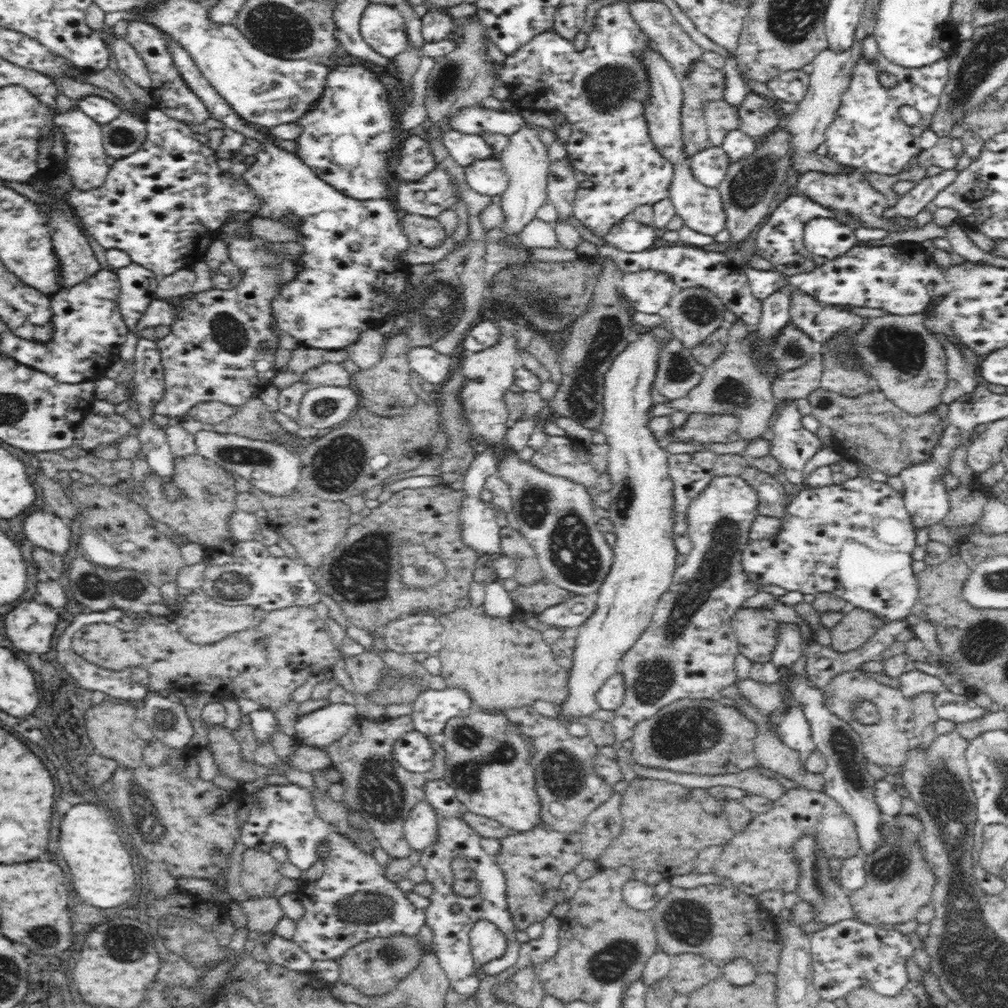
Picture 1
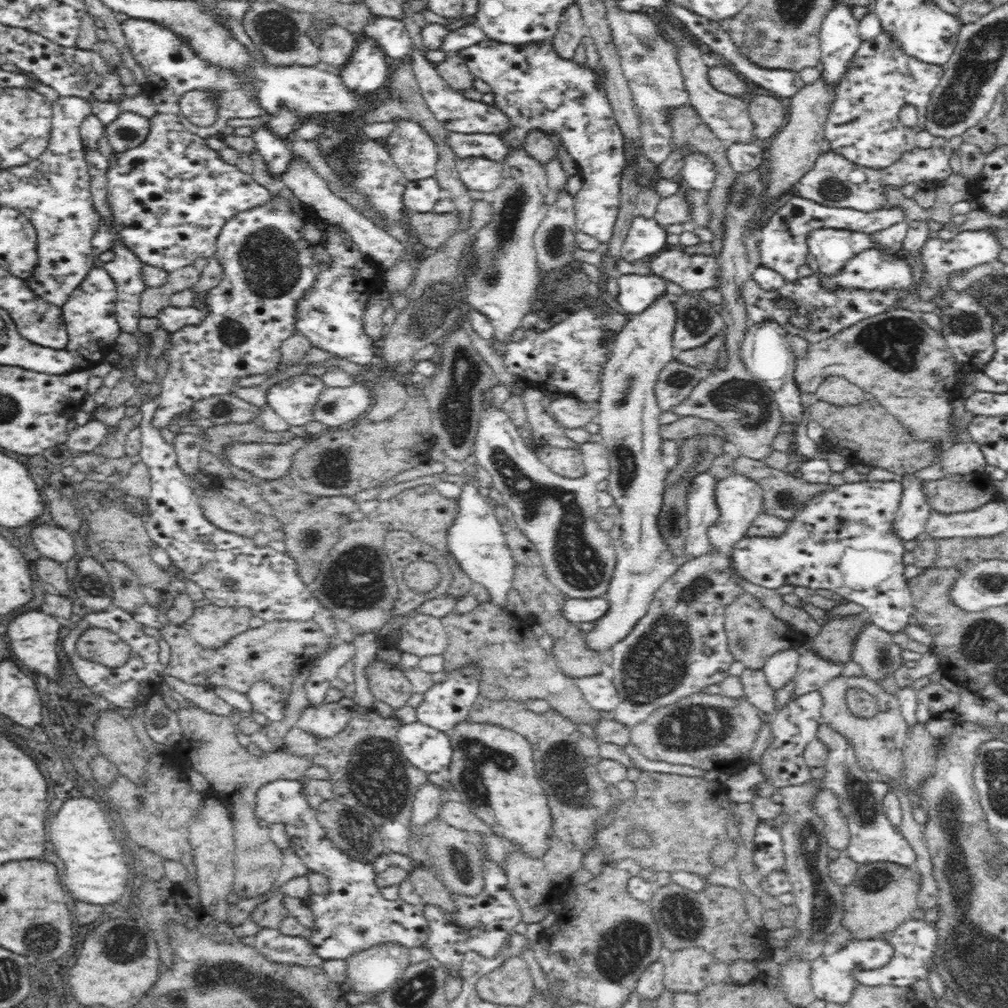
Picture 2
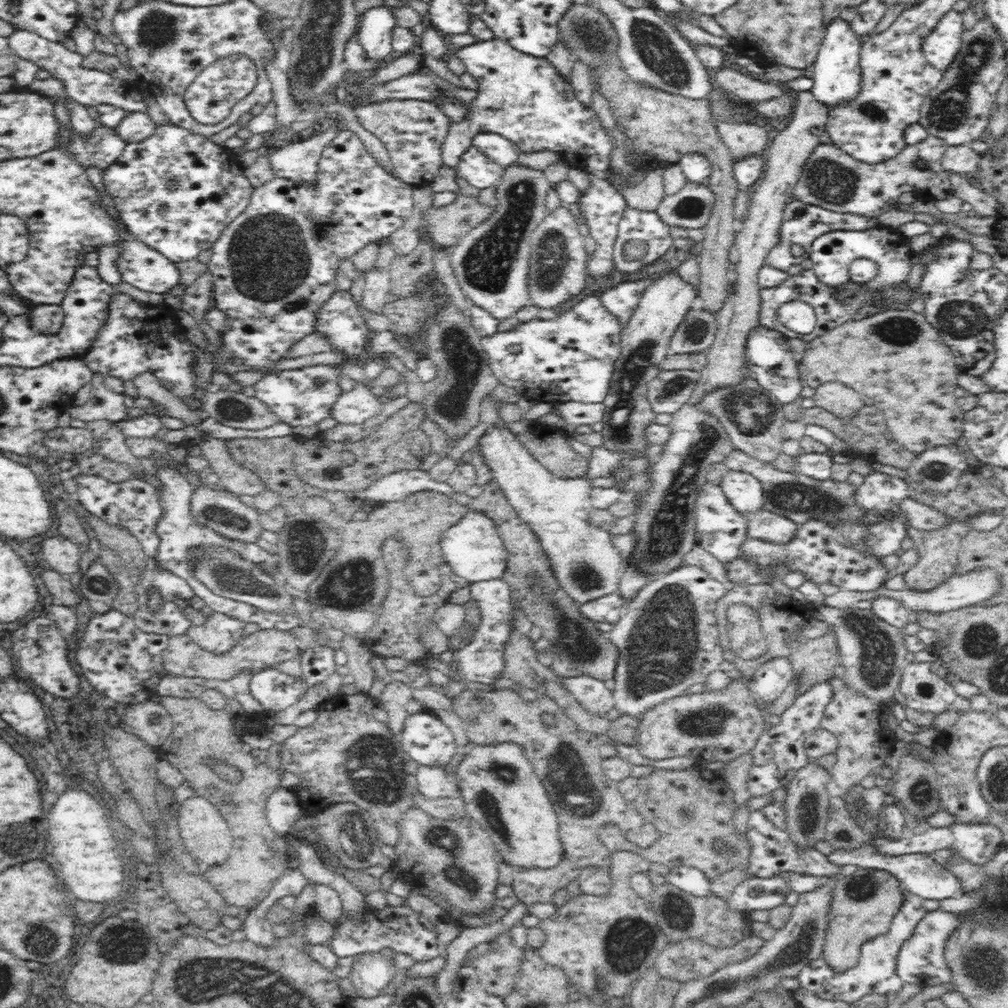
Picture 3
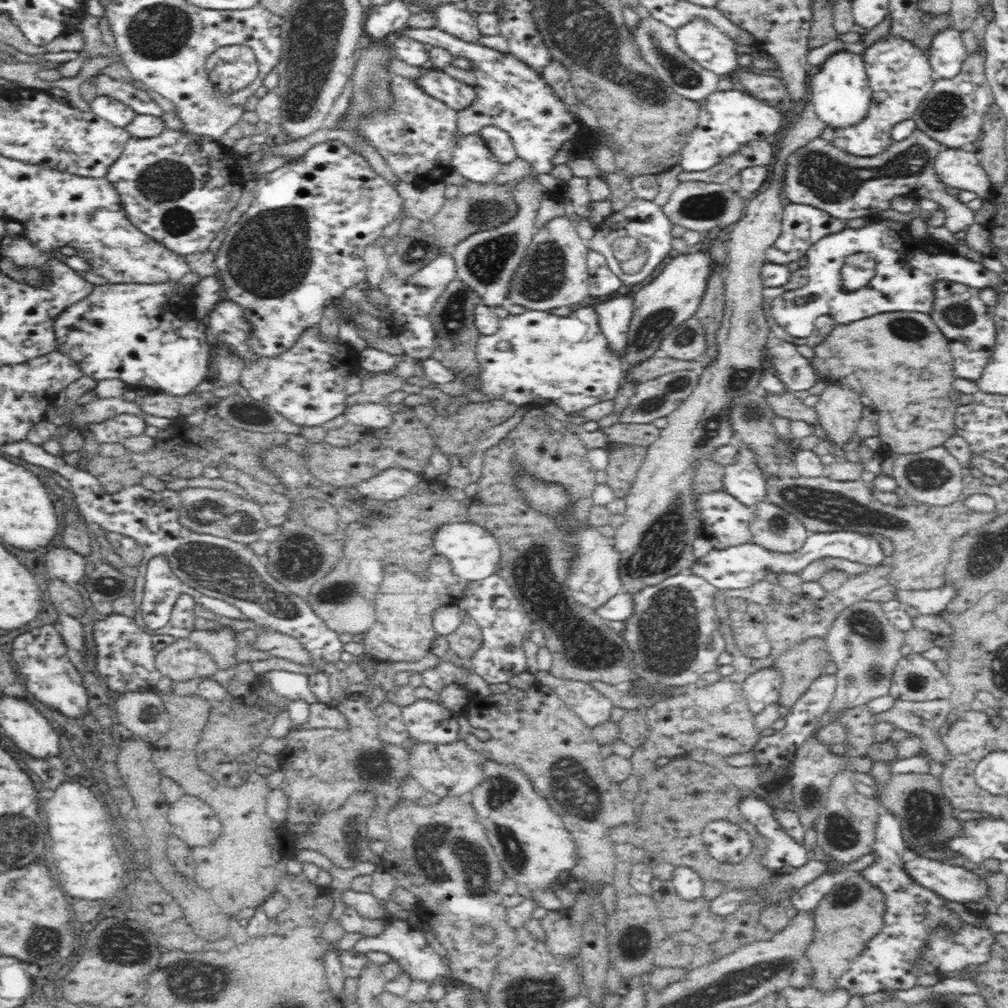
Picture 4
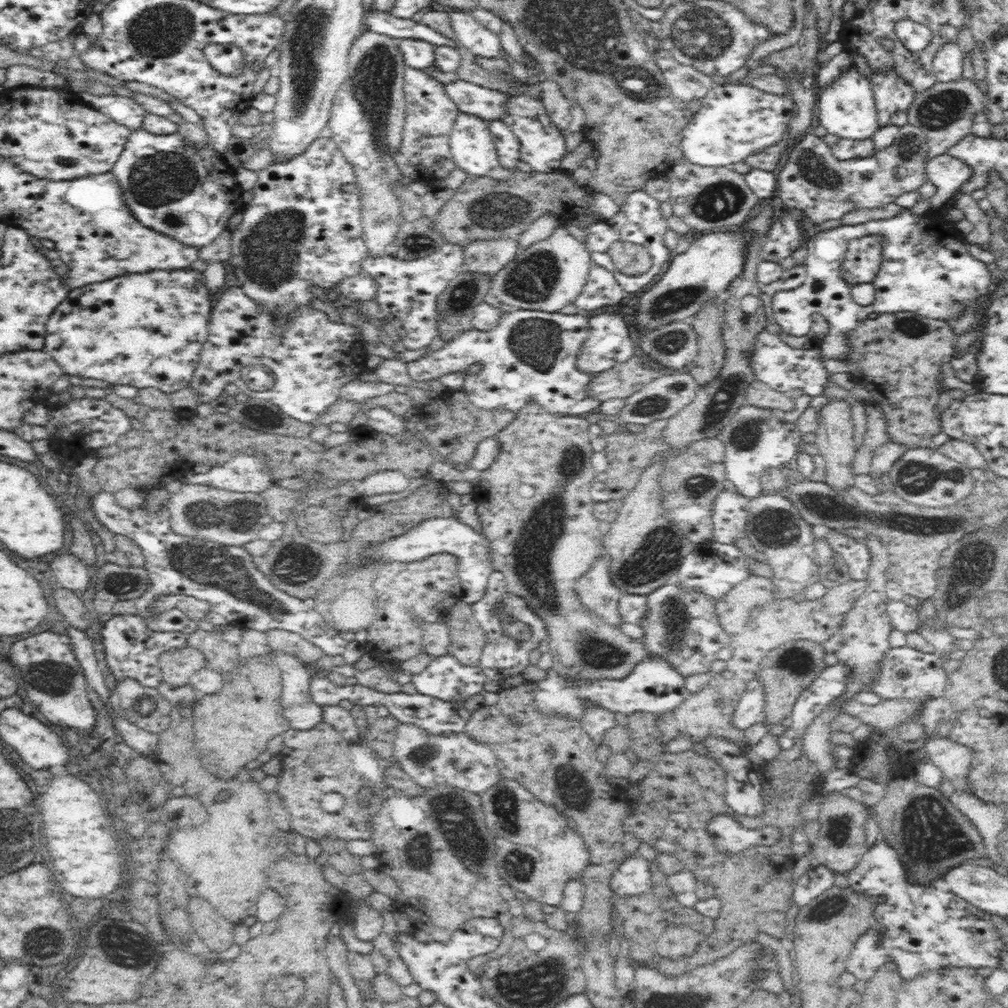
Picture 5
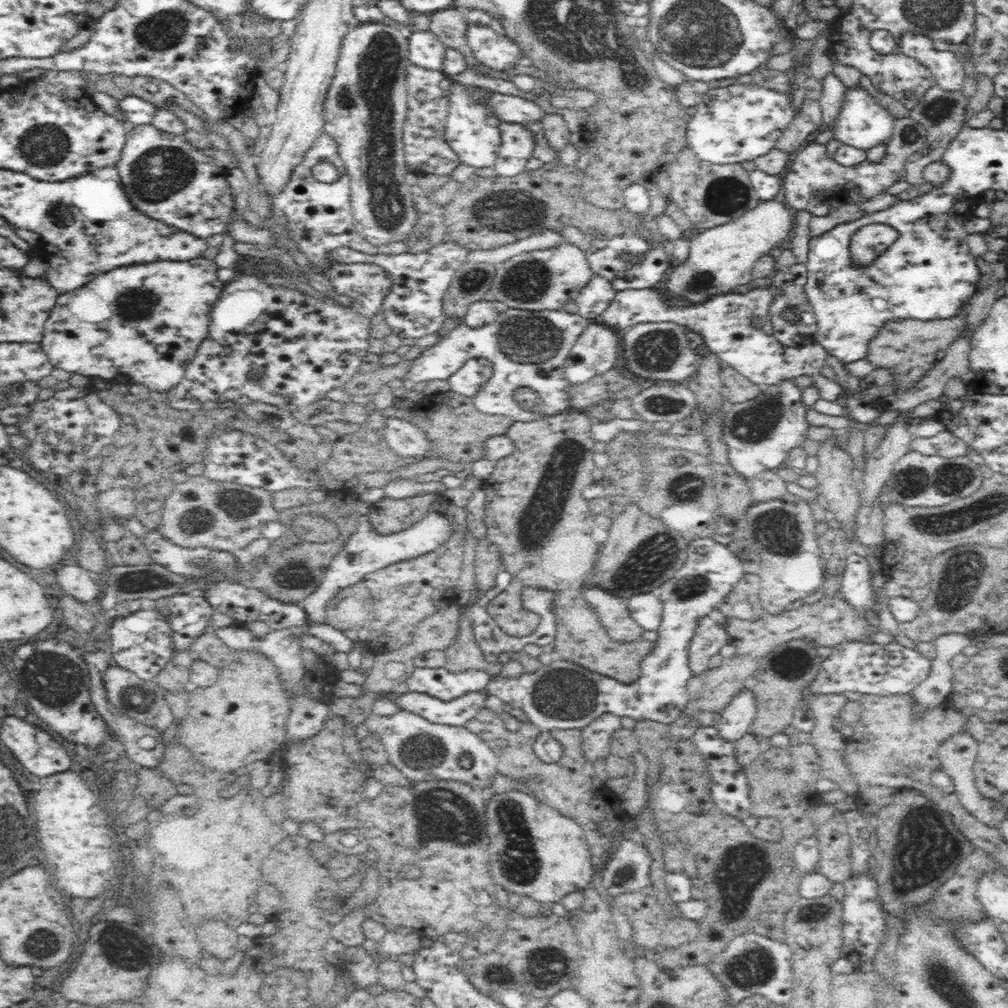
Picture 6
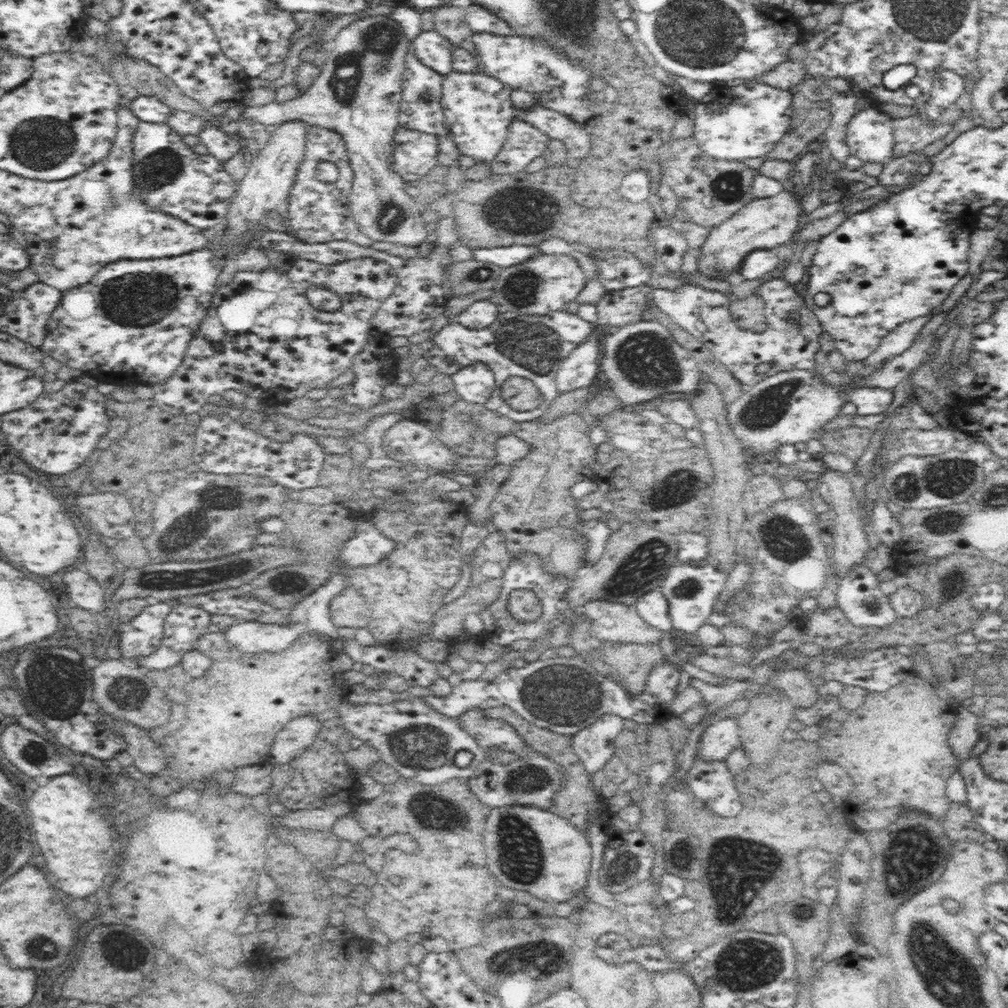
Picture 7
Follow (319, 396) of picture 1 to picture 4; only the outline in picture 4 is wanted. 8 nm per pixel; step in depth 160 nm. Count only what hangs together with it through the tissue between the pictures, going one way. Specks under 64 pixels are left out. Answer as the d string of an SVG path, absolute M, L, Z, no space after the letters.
M364 402L344 410L346 420L366 428L384 428L391 424L393 408L387 404Z

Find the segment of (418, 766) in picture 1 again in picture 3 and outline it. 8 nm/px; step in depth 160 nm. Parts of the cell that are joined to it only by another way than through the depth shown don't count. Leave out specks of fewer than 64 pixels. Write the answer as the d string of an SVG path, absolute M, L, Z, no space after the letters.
M427 710L407 715L398 739L404 752L420 765L445 767L459 751L447 724Z

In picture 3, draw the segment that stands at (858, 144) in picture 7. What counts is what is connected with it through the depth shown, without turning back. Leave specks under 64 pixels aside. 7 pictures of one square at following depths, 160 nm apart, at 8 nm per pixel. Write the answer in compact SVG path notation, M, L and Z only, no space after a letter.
M840 18L833 20L830 25L826 25L821 37L817 59L811 66L814 74L811 78L813 86L809 91L818 102L832 109L838 104L846 104L846 102L854 100L860 93L863 79L859 60L863 44L860 36L852 31L852 26Z

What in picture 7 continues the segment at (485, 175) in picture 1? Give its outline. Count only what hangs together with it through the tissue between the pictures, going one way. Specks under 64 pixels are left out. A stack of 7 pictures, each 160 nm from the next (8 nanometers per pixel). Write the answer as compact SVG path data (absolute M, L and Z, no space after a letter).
M453 71L445 76L441 86L441 105L449 139L460 154L488 164L498 156L507 140L508 126L516 117L516 108L512 108L510 98L512 92L489 75Z

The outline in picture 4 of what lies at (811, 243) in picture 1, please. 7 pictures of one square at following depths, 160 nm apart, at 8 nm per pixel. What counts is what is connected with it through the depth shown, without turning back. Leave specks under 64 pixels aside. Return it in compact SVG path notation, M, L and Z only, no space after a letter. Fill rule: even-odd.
M884 219L881 222L870 223L863 228L845 228L840 232L823 236L807 250L806 266L808 284L783 292L767 307L767 312L775 318L779 328L796 338L810 336L815 331L815 321L819 316L832 316L837 324L850 324L884 312L923 312L930 315L934 306L934 291L938 282L959 283L974 289L992 289L1000 283L998 273L992 272L984 263L975 262L966 257L960 257L949 248L937 253L930 253L926 246L927 240L915 239L910 235L908 226L900 222ZM854 253L867 253L876 263L874 279L865 287L856 291L846 291L842 285L841 268L844 260Z

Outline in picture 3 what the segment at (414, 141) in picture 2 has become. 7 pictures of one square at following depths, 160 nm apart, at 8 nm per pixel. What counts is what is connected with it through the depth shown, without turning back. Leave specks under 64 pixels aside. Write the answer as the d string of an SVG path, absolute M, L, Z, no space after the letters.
M388 99L354 106L354 112L358 122L384 143L398 178L413 186L432 182L438 168L444 165L441 147L451 125L450 118L436 103L425 100Z

